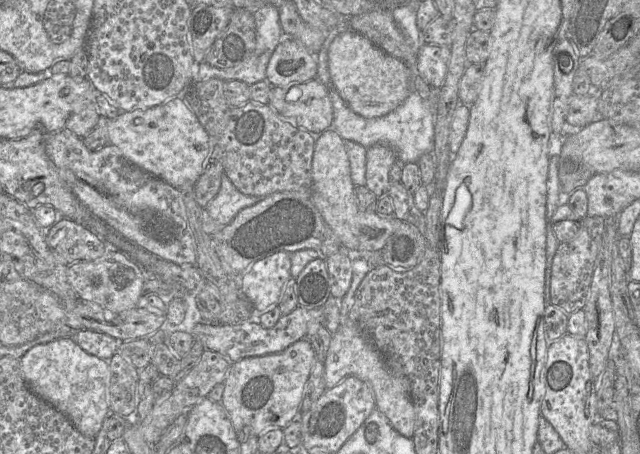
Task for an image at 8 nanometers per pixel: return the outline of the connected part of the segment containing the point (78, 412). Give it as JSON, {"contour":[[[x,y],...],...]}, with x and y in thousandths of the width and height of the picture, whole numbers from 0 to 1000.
{"contour":[[[95,742],[53,762],[31,800],[48,861],[97,907],[130,958],[148,965],[172,905],[169,797],[133,775],[111,742]]]}

